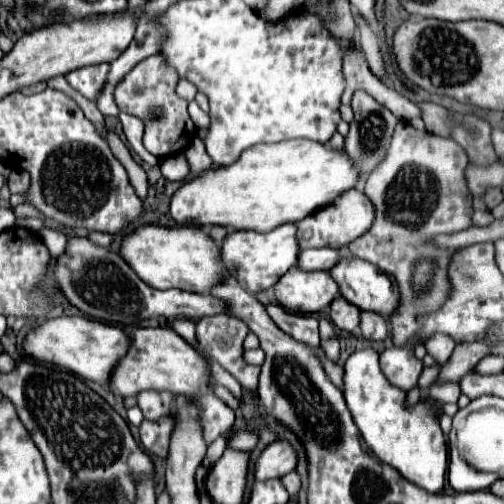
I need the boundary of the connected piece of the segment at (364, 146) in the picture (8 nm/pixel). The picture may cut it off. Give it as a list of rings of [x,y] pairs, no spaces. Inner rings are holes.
[[[355,90],[353,100],[351,100],[351,108],[353,108],[353,122],[349,124],[349,134],[345,136],[345,152],[361,166],[361,170],[365,174],[369,174],[383,160],[383,154],[389,148],[397,118],[391,110],[381,106],[365,90]]]

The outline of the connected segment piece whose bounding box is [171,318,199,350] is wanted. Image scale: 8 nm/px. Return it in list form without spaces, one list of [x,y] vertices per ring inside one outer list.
[[[175,318],[175,320],[171,322],[171,328],[173,328],[179,336],[183,336],[191,346],[195,346],[195,348],[199,350],[197,342],[195,342],[195,322],[193,322],[193,320],[187,320],[187,318]]]

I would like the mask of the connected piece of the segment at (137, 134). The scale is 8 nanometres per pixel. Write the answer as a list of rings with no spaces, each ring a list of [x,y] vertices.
[[[125,112],[119,114],[119,120],[121,120],[121,124],[123,124],[123,132],[125,132],[125,138],[127,138],[129,146],[141,156],[141,160],[143,160],[145,164],[149,164],[149,166],[159,164],[159,160],[157,160],[155,156],[151,156],[151,154],[145,150],[143,142],[141,142],[141,136],[143,136],[143,122],[141,122],[139,118],[131,116],[131,114],[125,114]]]

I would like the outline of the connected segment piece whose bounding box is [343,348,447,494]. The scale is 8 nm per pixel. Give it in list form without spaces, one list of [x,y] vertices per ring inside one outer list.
[[[373,348],[353,352],[345,362],[343,396],[347,408],[363,434],[369,450],[391,468],[399,470],[411,484],[437,494],[445,484],[447,474],[447,446],[439,428],[439,416],[443,414],[443,402],[417,402],[405,408],[407,392],[389,384],[379,368],[379,354]]]

